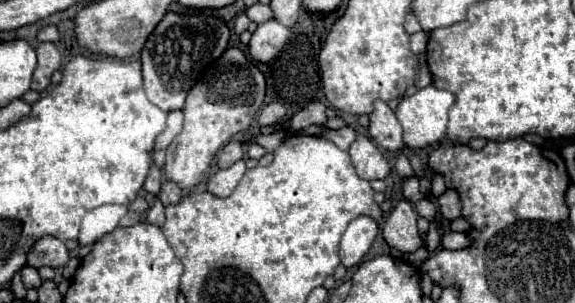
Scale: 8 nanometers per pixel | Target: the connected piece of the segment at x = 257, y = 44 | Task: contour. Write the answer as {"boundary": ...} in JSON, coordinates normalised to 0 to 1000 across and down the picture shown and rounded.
{"boundary":[[[478,63],[454,76],[437,135],[433,135],[433,175],[440,182],[440,195],[447,201],[471,201],[475,188],[485,182],[485,168],[499,149],[506,102],[499,89],[492,89],[489,76],[482,76]]]}

